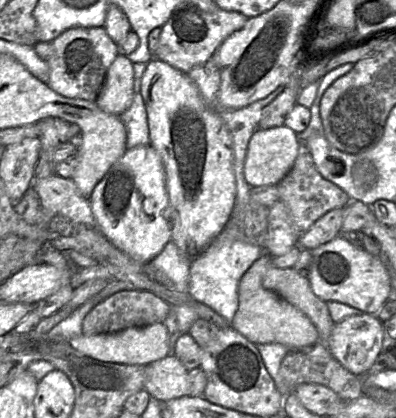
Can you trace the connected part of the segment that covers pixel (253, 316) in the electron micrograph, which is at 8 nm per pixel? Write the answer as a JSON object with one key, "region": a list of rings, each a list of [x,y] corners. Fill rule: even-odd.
{"region":[[[263,253],[241,277],[238,283],[238,309],[231,327],[255,345],[279,343],[303,347],[317,343],[319,335],[309,317],[280,295],[263,286],[263,277],[270,265],[273,265],[272,256]]]}

